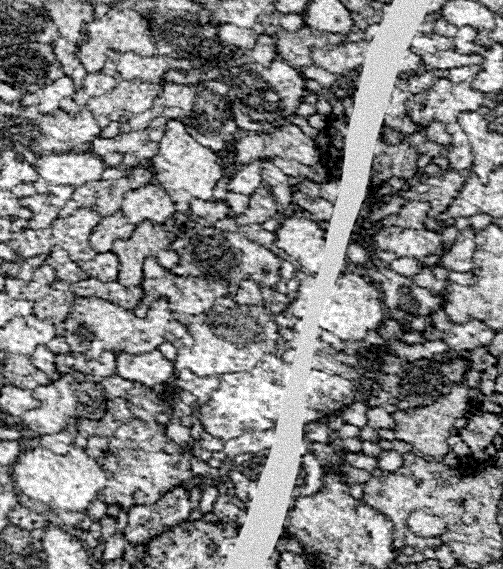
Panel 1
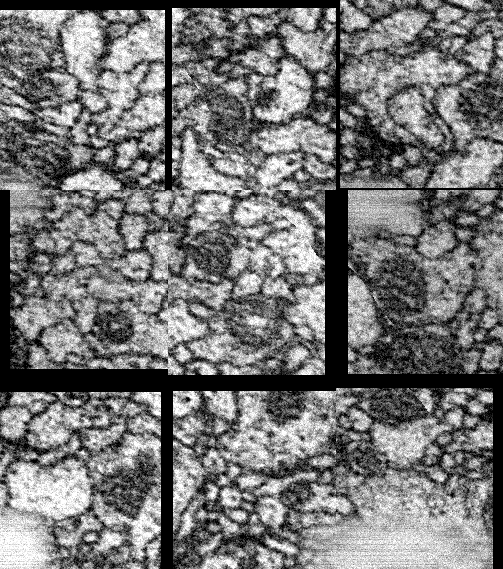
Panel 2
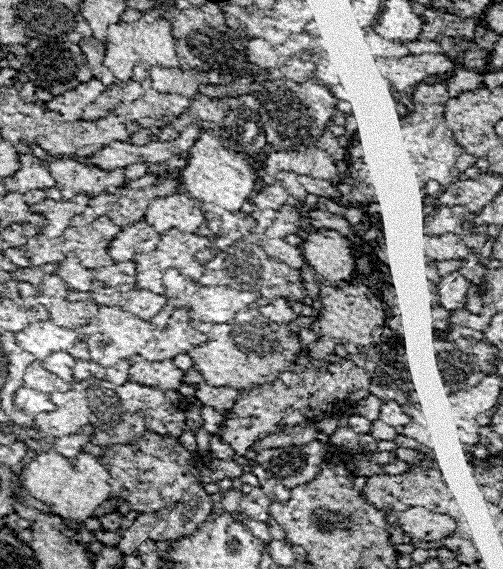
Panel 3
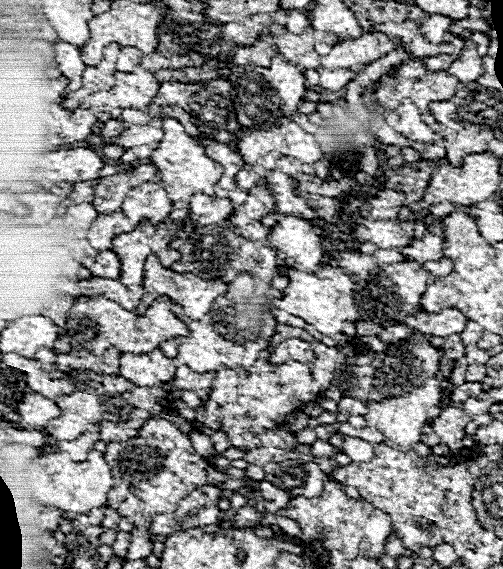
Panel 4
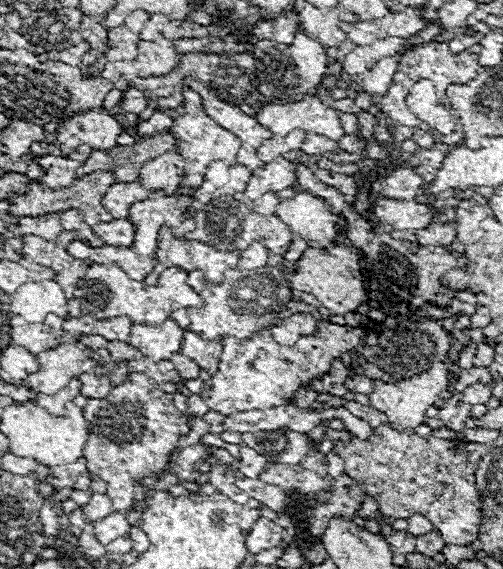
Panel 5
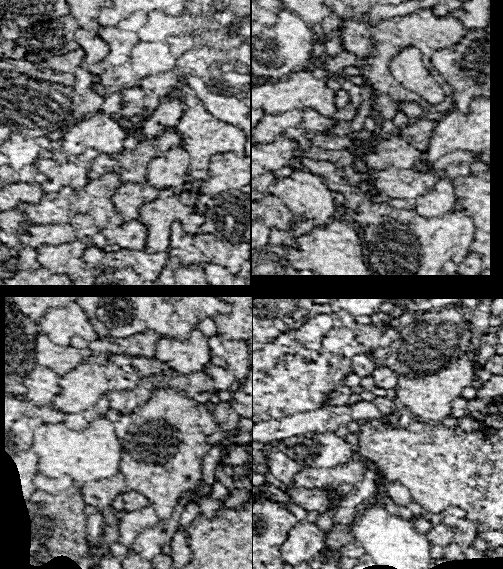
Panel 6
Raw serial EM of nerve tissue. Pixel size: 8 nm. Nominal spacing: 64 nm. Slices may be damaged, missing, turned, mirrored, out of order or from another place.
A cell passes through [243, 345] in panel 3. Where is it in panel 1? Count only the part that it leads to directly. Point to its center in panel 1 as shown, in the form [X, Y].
[232, 338]

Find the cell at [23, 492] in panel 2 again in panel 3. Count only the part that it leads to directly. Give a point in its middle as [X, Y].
[75, 489]

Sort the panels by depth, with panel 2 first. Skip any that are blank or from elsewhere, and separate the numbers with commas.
2, 6, 5, 4, 1, 3

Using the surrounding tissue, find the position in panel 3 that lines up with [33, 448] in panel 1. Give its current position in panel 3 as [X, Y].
[38, 448]

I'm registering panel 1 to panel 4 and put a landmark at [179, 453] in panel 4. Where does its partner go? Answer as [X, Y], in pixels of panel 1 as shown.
[156, 444]

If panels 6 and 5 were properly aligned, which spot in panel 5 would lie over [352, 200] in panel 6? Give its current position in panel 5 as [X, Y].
[354, 226]

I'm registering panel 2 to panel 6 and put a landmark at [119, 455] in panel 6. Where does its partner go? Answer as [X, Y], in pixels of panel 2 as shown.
[91, 497]

